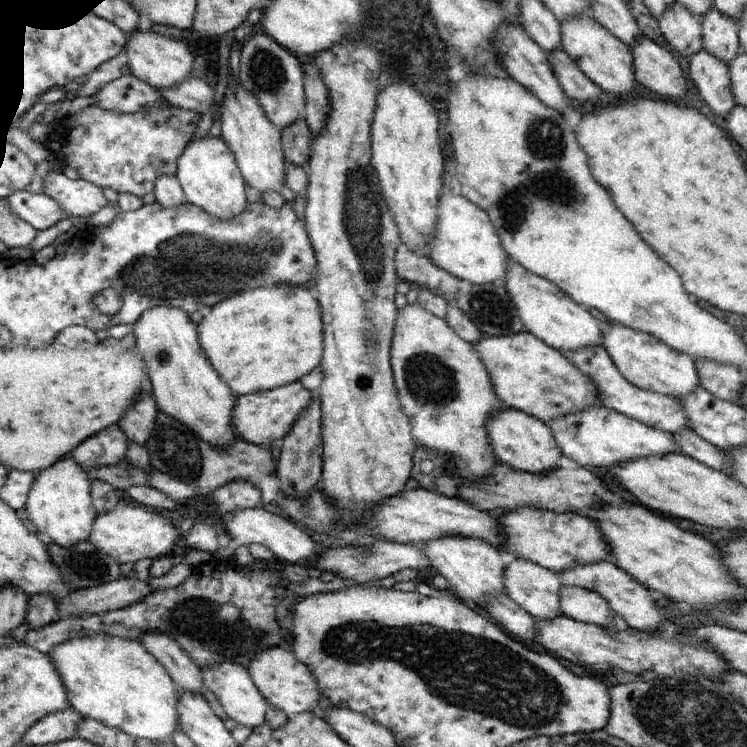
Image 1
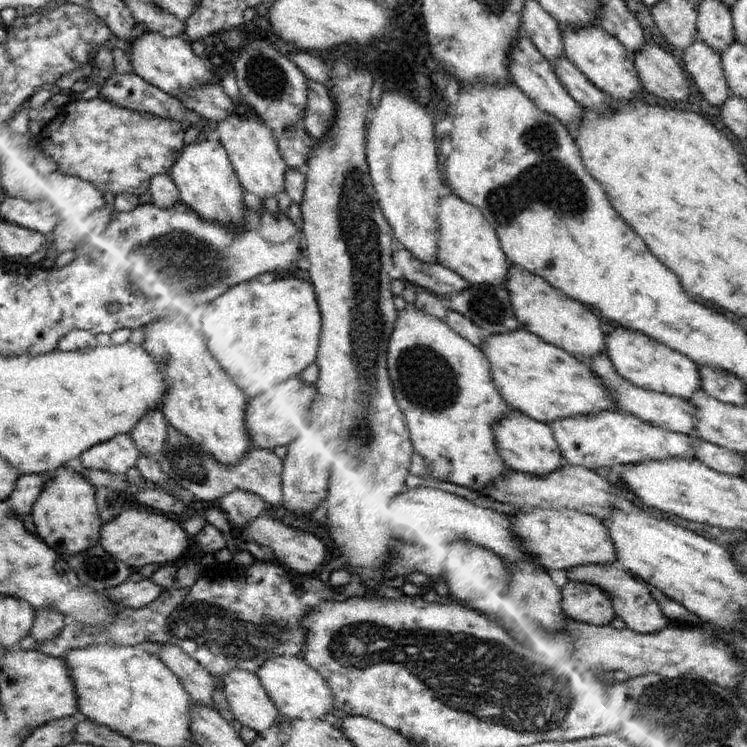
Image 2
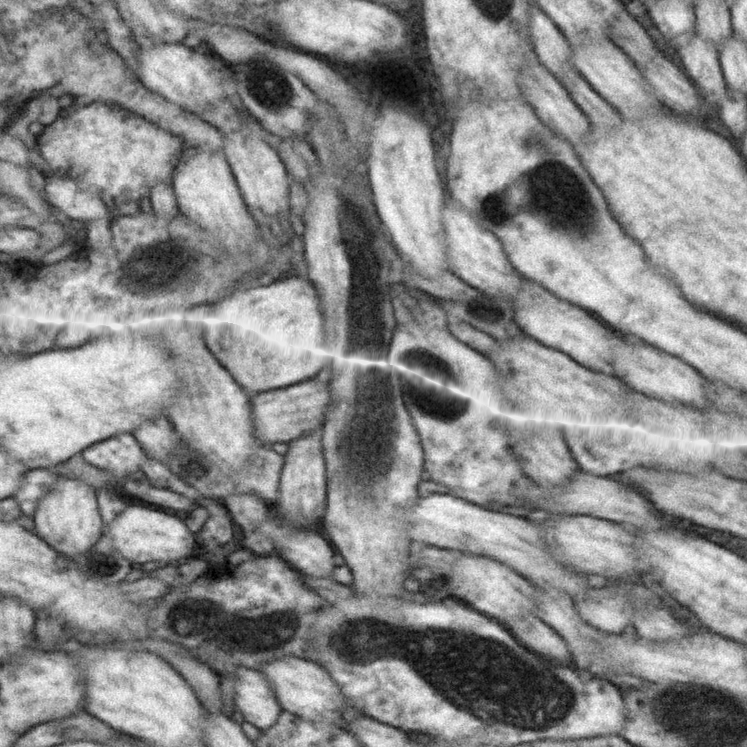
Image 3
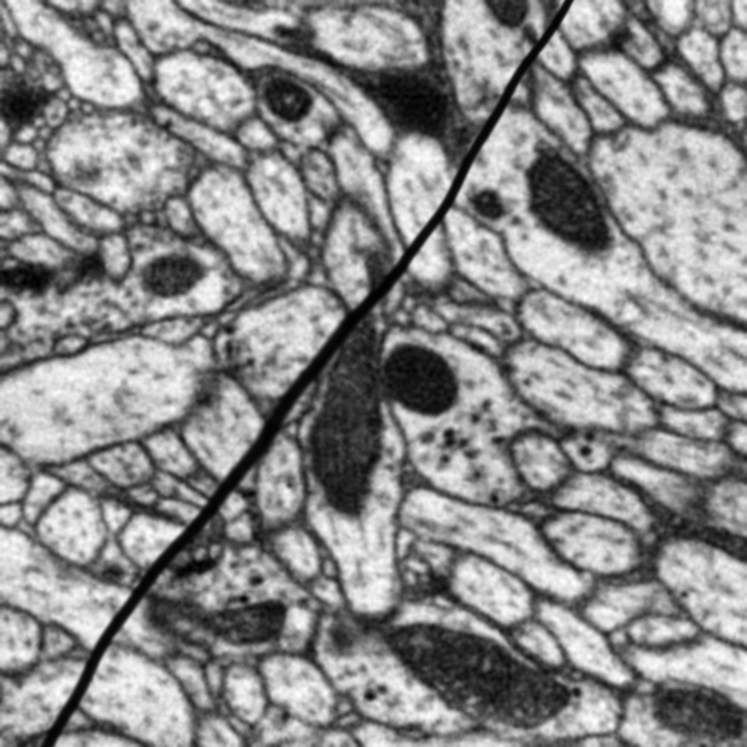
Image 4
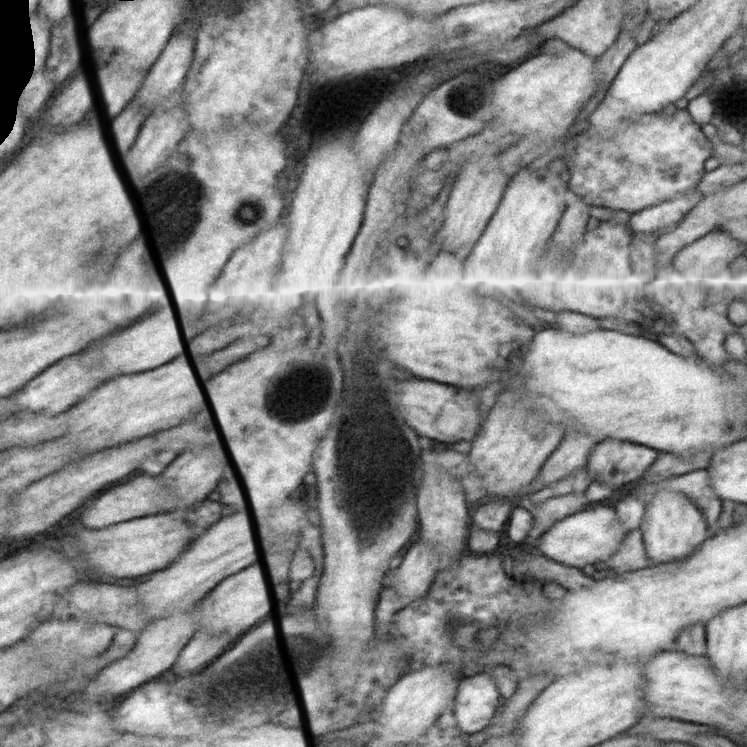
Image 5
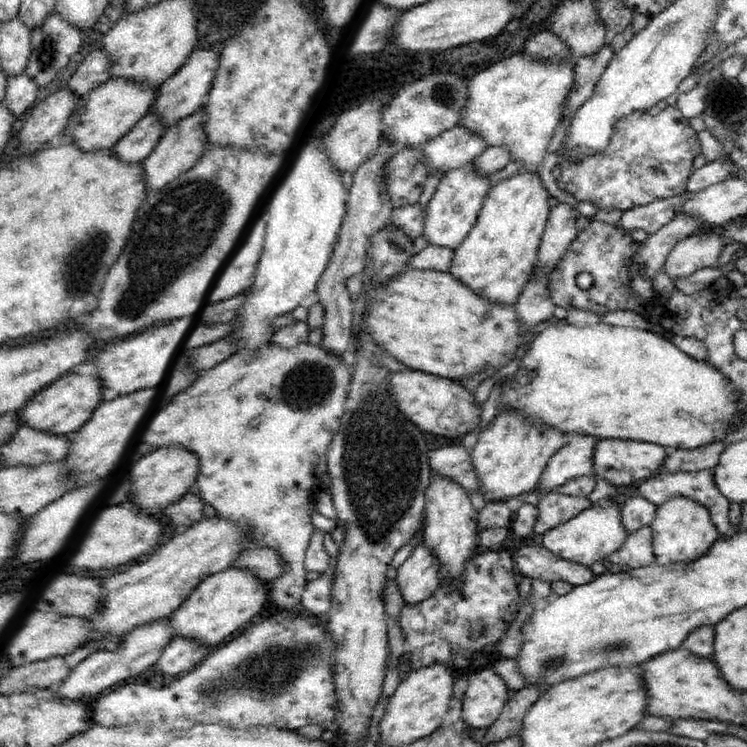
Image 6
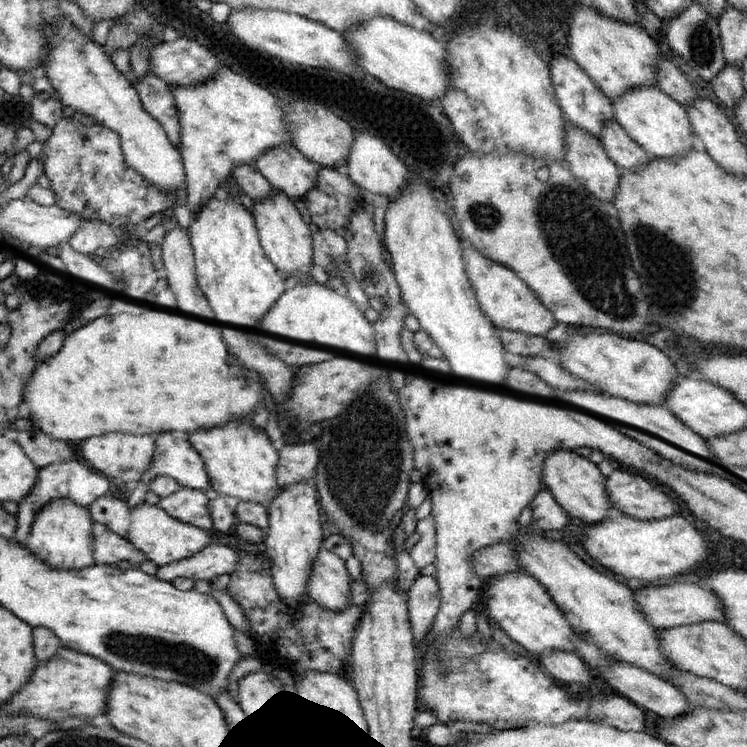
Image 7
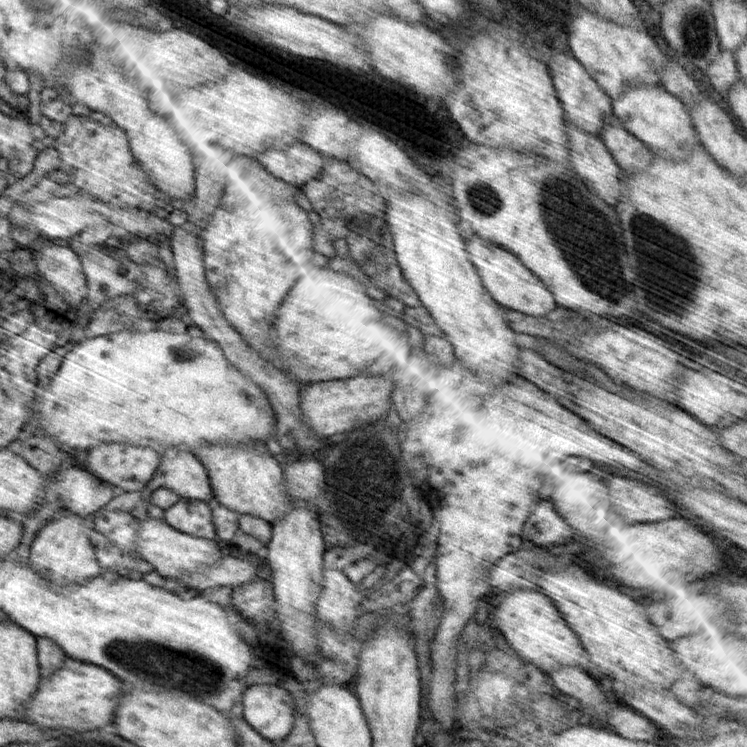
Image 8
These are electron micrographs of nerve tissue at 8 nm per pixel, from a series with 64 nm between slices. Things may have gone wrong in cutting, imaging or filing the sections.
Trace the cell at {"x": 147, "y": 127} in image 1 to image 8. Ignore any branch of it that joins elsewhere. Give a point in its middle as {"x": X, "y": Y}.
{"x": 97, "y": 161}

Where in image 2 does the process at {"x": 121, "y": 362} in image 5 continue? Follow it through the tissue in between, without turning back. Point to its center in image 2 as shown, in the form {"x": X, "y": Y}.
{"x": 540, "y": 310}

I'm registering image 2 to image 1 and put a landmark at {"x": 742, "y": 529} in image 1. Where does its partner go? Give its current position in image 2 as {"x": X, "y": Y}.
{"x": 737, "y": 525}

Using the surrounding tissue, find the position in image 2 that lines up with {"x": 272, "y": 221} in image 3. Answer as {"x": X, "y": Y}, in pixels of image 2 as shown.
{"x": 273, "y": 218}

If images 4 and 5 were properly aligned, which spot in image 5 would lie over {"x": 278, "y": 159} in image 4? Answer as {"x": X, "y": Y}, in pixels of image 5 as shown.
{"x": 480, "y": 154}

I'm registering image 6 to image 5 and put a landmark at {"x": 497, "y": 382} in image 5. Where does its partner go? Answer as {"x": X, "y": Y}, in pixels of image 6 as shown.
{"x": 503, "y": 378}

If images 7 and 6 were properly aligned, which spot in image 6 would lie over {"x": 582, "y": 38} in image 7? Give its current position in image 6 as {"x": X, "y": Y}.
{"x": 176, "y": 42}

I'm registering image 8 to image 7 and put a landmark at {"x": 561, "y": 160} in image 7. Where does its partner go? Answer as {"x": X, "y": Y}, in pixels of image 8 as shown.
{"x": 558, "y": 148}

